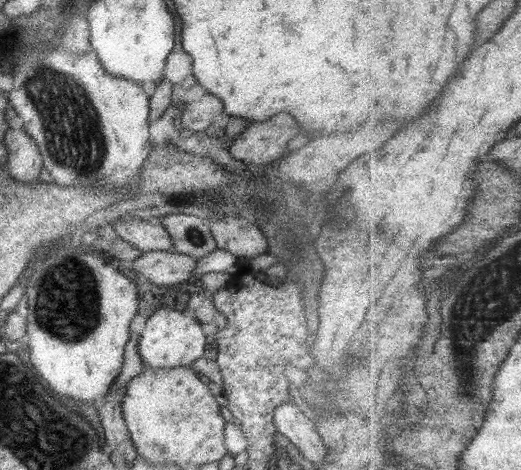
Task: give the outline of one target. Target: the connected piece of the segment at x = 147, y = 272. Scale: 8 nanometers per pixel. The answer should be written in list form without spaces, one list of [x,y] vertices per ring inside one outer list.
[[[143,252],[128,264],[130,271],[145,277],[153,285],[182,285],[190,281],[190,271],[196,260],[177,252]]]

